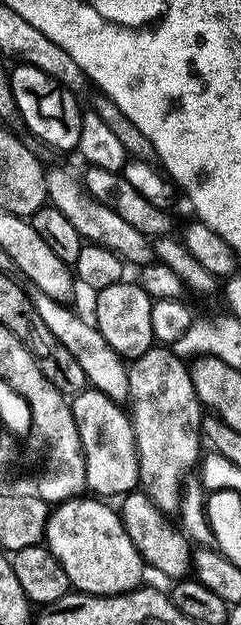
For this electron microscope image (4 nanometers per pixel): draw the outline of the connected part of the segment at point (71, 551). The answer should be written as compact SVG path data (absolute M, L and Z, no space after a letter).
M79 495L69 501L57 502L51 508L50 518L46 520L46 535L44 544L52 555L64 567L64 575L68 575L71 586L79 593L92 595L116 595L127 593L129 589L137 589L143 584L142 569L144 562L142 556L136 551L132 539L128 539L128 531L124 531L124 523L119 510L113 504L99 499L93 495Z

